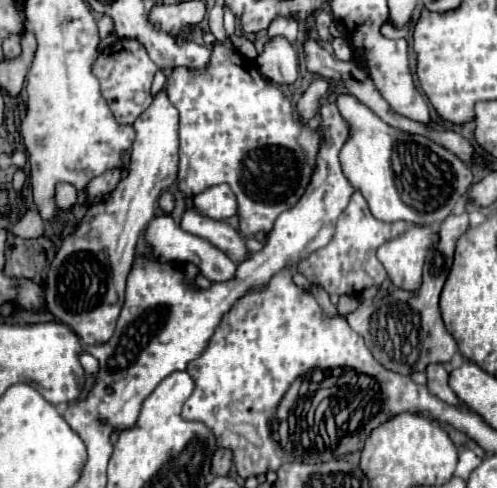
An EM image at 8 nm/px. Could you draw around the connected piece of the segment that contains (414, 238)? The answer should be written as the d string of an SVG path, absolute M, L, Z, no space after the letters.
M410 225L400 237L378 249L378 259L394 287L406 291L416 291L416 287L420 287L422 265L432 245L432 237L436 237L434 227Z

